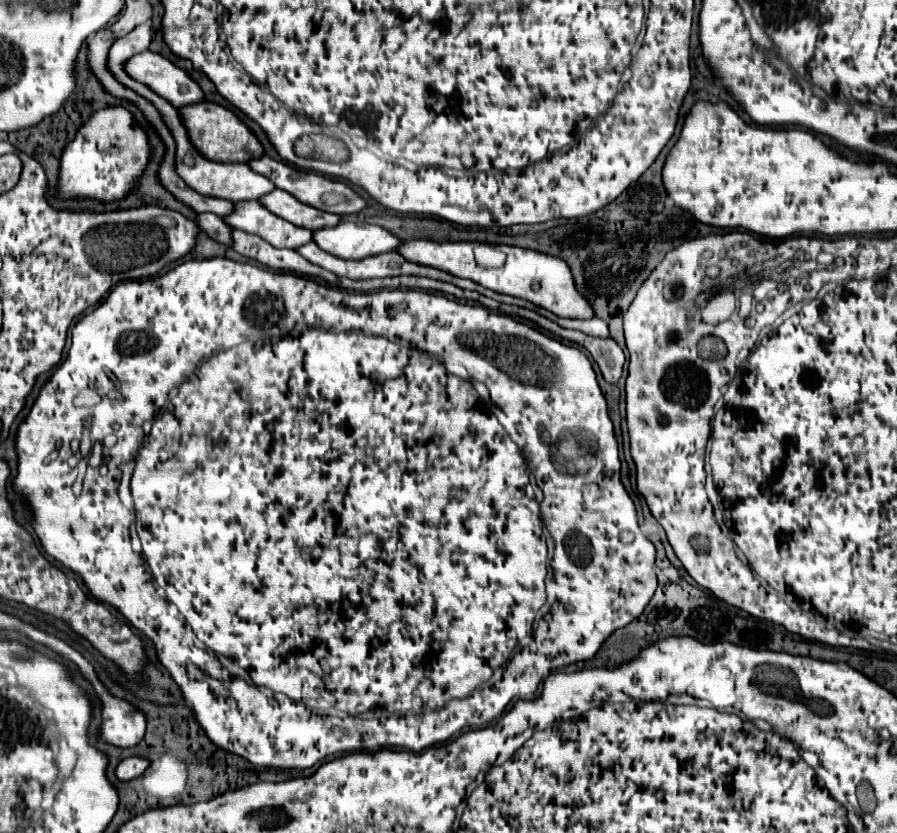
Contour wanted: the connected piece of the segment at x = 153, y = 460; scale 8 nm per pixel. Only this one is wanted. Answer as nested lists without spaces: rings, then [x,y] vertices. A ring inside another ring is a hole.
[[[214,257],[214,259],[202,259],[202,261],[198,261],[198,259],[190,259],[190,261],[184,261],[184,263],[180,263],[180,265],[178,265],[178,267],[174,267],[174,269],[170,269],[170,271],[168,271],[168,273],[164,273],[164,275],[156,275],[156,277],[150,277],[150,279],[142,279],[142,281],[126,281],[126,283],[120,283],[120,285],[116,285],[116,287],[114,287],[114,289],[112,289],[112,291],[110,291],[110,295],[108,295],[108,297],[106,297],[106,301],[104,301],[104,303],[100,303],[100,305],[98,305],[98,307],[96,307],[96,309],[94,309],[94,311],[92,311],[92,313],[88,313],[88,315],[84,315],[84,317],[80,317],[80,319],[78,319],[78,323],[76,323],[76,325],[74,325],[74,327],[72,327],[72,345],[70,345],[70,351],[68,351],[68,355],[66,355],[66,359],[64,359],[64,361],[62,361],[62,363],[60,363],[60,365],[58,365],[58,369],[56,369],[56,371],[54,371],[54,373],[52,373],[52,377],[50,377],[50,379],[48,379],[48,381],[46,381],[46,383],[44,383],[44,385],[42,385],[42,389],[40,389],[40,393],[38,393],[38,397],[36,397],[36,401],[34,401],[34,405],[32,405],[32,409],[30,409],[30,413],[28,413],[28,417],[26,417],[26,419],[24,419],[24,421],[22,421],[22,423],[20,423],[20,427],[18,427],[18,431],[16,431],[16,445],[14,445],[14,447],[16,447],[16,455],[18,455],[18,473],[16,473],[16,477],[14,477],[14,479],[12,479],[12,489],[14,489],[14,493],[18,493],[18,495],[20,495],[20,497],[22,497],[22,501],[24,501],[24,505],[26,505],[26,509],[28,509],[28,511],[30,511],[30,525],[32,525],[32,529],[34,529],[34,533],[36,533],[36,535],[38,535],[38,539],[40,539],[40,545],[42,545],[42,547],[44,547],[44,551],[46,551],[46,553],[48,553],[48,555],[50,555],[50,557],[52,557],[52,559],[56,559],[56,561],[58,561],[58,563],[62,563],[62,565],[64,565],[64,567],[68,567],[68,569],[70,569],[70,571],[74,571],[74,573],[76,573],[76,575],[80,575],[80,577],[82,577],[82,581],[84,581],[84,585],[86,585],[86,587],[88,587],[88,589],[90,589],[90,593],[92,593],[92,595],[94,595],[94,597],[96,597],[96,599],[98,599],[98,601],[102,601],[102,603],[108,603],[108,605],[112,605],[112,607],[116,607],[116,609],[118,609],[118,611],[120,611],[120,613],[122,613],[122,615],[124,615],[124,617],[126,617],[126,619],[128,619],[128,621],[130,621],[130,619],[134,619],[134,617],[136,617],[136,619],[140,619],[140,621],[130,621],[130,623],[132,623],[132,625],[134,625],[134,627],[136,627],[136,631],[138,631],[138,633],[142,633],[142,635],[146,635],[146,637],[148,637],[148,639],[150,639],[150,641],[152,641],[152,645],[154,645],[154,649],[156,649],[156,655],[158,655],[158,661],[160,661],[160,663],[162,663],[162,665],[164,665],[164,663],[166,663],[166,665],[164,665],[164,667],[166,667],[166,669],[168,669],[168,673],[170,673],[170,675],[172,675],[172,679],[174,679],[174,681],[176,681],[176,685],[178,685],[178,687],[180,687],[180,691],[182,691],[182,697],[184,697],[184,701],[186,701],[186,705],[188,705],[188,707],[190,707],[190,709],[192,709],[192,713],[194,713],[194,717],[196,717],[196,721],[198,721],[198,723],[200,723],[200,727],[202,727],[202,729],[204,729],[204,731],[206,731],[206,735],[208,735],[208,739],[210,739],[210,741],[212,741],[212,743],[214,743],[214,745],[218,745],[218,747],[220,747],[220,749],[224,749],[224,751],[230,751],[230,753],[236,753],[236,755],[240,755],[240,757],[244,757],[244,759],[248,759],[248,761],[250,761],[250,763],[252,763],[252,765],[264,765],[264,767],[280,767],[280,769],[308,769],[308,767],[312,767],[312,765],[314,765],[314,763],[320,763],[320,761],[324,761],[324,759],[328,759],[328,757],[330,757],[330,755],[340,755],[340,753],[358,753],[358,751],[378,751],[378,749],[386,749],[386,747],[400,747],[400,749],[408,749],[408,751],[422,751],[422,749],[426,749],[426,747],[430,747],[430,745],[434,745],[434,743],[442,743],[442,741],[446,741],[446,739],[450,739],[450,737],[452,737],[452,735],[454,735],[454,733],[458,733],[458,731],[460,731],[460,729],[464,729],[464,727],[482,727],[482,725],[486,725],[486,723],[488,723],[488,721],[492,721],[492,719],[496,719],[496,717],[498,717],[498,715],[502,715],[502,711],[504,711],[504,709],[506,709],[506,705],[508,705],[508,703],[512,703],[512,701],[514,701],[514,699],[530,699],[530,697],[532,697],[532,695],[534,695],[534,693],[536,693],[536,687],[538,687],[538,685],[540,685],[540,681],[542,681],[542,679],[544,679],[544,677],[548,677],[548,675],[550,675],[550,673],[552,673],[552,671],[554,671],[554,669],[562,669],[562,667],[566,667],[566,665],[570,665],[570,663],[576,663],[576,661],[586,661],[586,659],[592,659],[592,657],[594,657],[594,655],[596,655],[596,651],[598,651],[598,649],[600,649],[600,645],[602,645],[602,643],[604,643],[604,641],[606,641],[606,639],[608,639],[608,637],[610,637],[610,635],[612,635],[612,633],[614,633],[614,631],[616,631],[616,629],[620,629],[620,627],[626,627],[626,625],[628,625],[628,623],[630,623],[630,621],[634,621],[634,619],[636,619],[636,617],[640,617],[640,615],[642,615],[642,611],[644,611],[644,607],[646,607],[646,605],[648,605],[648,601],[650,601],[650,599],[652,599],[652,595],[654,595],[654,591],[656,591],[656,587],[658,587],[658,579],[656,579],[656,549],[654,549],[654,545],[652,545],[652,543],[650,543],[650,541],[648,541],[648,539],[646,539],[646,537],[644,537],[644,535],[642,535],[642,531],[640,531],[640,527],[638,527],[638,519],[636,519],[636,509],[634,509],[634,503],[632,503],[632,499],[630,499],[630,495],[628,495],[628,493],[626,493],[626,489],[624,489],[624,485],[622,485],[622,481],[620,481],[620,459],[618,459],[618,443],[616,443],[616,437],[614,437],[614,429],[612,429],[612,421],[610,421],[610,417],[608,417],[608,407],[606,407],[606,399],[604,399],[604,395],[602,395],[602,391],[600,391],[600,387],[598,387],[598,381],[596,381],[596,373],[594,373],[594,369],[592,369],[592,363],[590,363],[590,361],[588,361],[588,357],[586,357],[586,355],[584,355],[584,353],[582,353],[582,351],[580,351],[580,349],[576,349],[576,347],[570,347],[570,345],[564,345],[564,343],[560,343],[560,341],[556,341],[556,339],[552,339],[552,337],[548,337],[548,335],[544,335],[544,333],[540,333],[540,331],[538,331],[538,329],[534,329],[534,327],[528,327],[528,325],[526,325],[526,323],[520,323],[520,321],[514,321],[514,319],[512,319],[512,317],[508,317],[508,315],[500,315],[500,313],[490,313],[490,311],[488,311],[488,309],[484,309],[484,307],[480,307],[480,305],[468,305],[468,303],[456,303],[456,301],[452,301],[452,299],[448,299],[448,297],[444,297],[444,295],[434,295],[434,293],[428,293],[428,291],[422,291],[422,289],[406,289],[406,291],[402,291],[402,289],[390,289],[390,291],[388,291],[388,289],[382,289],[382,291],[374,291],[374,293],[352,293],[352,291],[344,291],[344,289],[334,289],[334,287],[326,287],[326,285],[320,285],[320,283],[316,283],[316,281],[312,281],[312,279],[308,279],[308,277],[302,277],[302,275],[294,275],[294,273],[274,273],[274,271],[268,271],[268,269],[262,269],[262,267],[258,267],[258,265],[252,265],[252,263],[238,263],[238,261],[232,261],[232,259],[224,259],[224,257]],[[440,355],[452,355],[452,357],[444,357],[444,363],[446,363],[446,361],[452,361],[452,359],[458,359],[458,361],[460,361],[460,363],[462,363],[462,365],[464,365],[464,367],[466,367],[466,369],[468,369],[468,373],[470,373],[470,375],[472,375],[472,377],[474,377],[474,379],[478,379],[478,381],[482,381],[482,383],[486,383],[486,387],[488,387],[488,391],[490,391],[490,399],[491,399],[491,402],[492,402],[492,404],[493,404],[493,406],[494,406],[494,407],[493,407],[493,408],[492,408],[492,410],[491,410],[491,411],[490,411],[490,409],[488,409],[488,411],[486,411],[486,421],[484,421],[484,411],[480,411],[480,399],[479,399],[479,396],[478,396],[478,393],[477,393],[477,392],[476,392],[476,390],[475,390],[475,389],[474,389],[474,387],[472,387],[472,386],[471,386],[471,389],[470,389],[470,392],[469,392],[469,393],[468,393],[468,392],[467,392],[467,391],[465,391],[465,390],[467,390],[467,386],[468,386],[468,383],[466,383],[466,380],[464,380],[464,379],[461,379],[461,378],[459,378],[459,377],[457,377],[457,376],[455,376],[455,375],[452,375],[452,374],[449,374],[449,375],[448,375],[448,369],[446,369],[446,367],[444,367],[444,363],[442,363],[442,357],[440,357]],[[172,387],[178,387],[178,395],[176,395],[176,397],[174,397],[174,405],[172,405],[172,407],[170,407],[170,411],[164,411],[164,415],[160,415],[160,417],[158,417],[158,421],[154,421],[154,425],[152,425],[152,431],[150,431],[150,435],[148,435],[148,437],[144,437],[144,445],[142,445],[142,449],[140,449],[140,453],[138,453],[138,457],[136,457],[136,467],[134,467],[134,473],[132,473],[132,481],[130,481],[130,491],[132,491],[132,499],[134,499],[134,509],[136,509],[136,519],[134,519],[134,513],[130,513],[130,509],[128,509],[128,511],[124,511],[124,509],[120,509],[120,505],[122,505],[122,503],[120,503],[120,499],[118,499],[118,479],[116,479],[116,477],[110,477],[110,475],[86,475],[86,479],[84,479],[84,491],[82,491],[82,495],[78,495],[78,497],[76,497],[76,495],[74,495],[74,493],[72,493],[72,483],[74,483],[74,479],[76,479],[76,471],[74,471],[74,469],[70,469],[70,465],[68,465],[68,455],[72,455],[72,449],[70,449],[70,441],[72,441],[72,439],[74,439],[74,437],[80,437],[80,435],[82,435],[82,427],[84,427],[84,421],[82,421],[82,417],[84,417],[84,415],[92,415],[92,417],[94,417],[94,419],[92,419],[92,425],[90,425],[90,435],[92,435],[92,443],[96,443],[96,441],[102,441],[102,439],[104,439],[104,437],[106,437],[106,435],[110,435],[110,433],[114,433],[114,429],[112,429],[112,423],[118,423],[118,425],[122,425],[122,427],[128,427],[128,435],[130,435],[130,437],[132,437],[132,439],[134,439],[134,437],[136,437],[136,433],[140,433],[140,425],[142,425],[142,421],[146,421],[146,419],[152,419],[152,417],[154,417],[154,413],[156,413],[156,411],[158,411],[158,409],[160,409],[160,407],[162,407],[162,405],[164,405],[164,401],[166,401],[166,399],[168,399],[168,391],[170,391],[170,389],[172,389]],[[532,417],[536,417],[536,431],[534,431],[534,427],[532,427],[532,425],[526,425],[526,423],[528,423],[528,419],[532,419]],[[528,467],[530,467],[530,471],[532,471],[532,473],[533,473],[533,474],[534,474],[534,476],[535,476],[535,478],[536,478],[536,481],[537,481],[537,486],[538,486],[538,487],[539,487],[539,488],[540,488],[540,489],[541,489],[541,491],[542,491],[542,493],[543,493],[543,496],[544,496],[544,497],[543,497],[543,501],[542,501],[542,503],[540,503],[540,505],[538,505],[538,501],[536,501],[536,497],[534,497],[534,495],[532,495],[532,493],[528,493],[528,489],[530,489],[530,471],[528,471]],[[542,521],[544,521],[544,525],[546,525],[546,527],[548,527],[548,531],[550,531],[550,535],[552,535],[552,539],[554,539],[554,553],[552,553],[552,561],[550,561],[550,565],[552,565],[552,569],[554,569],[554,575],[556,575],[556,581],[558,581],[558,587],[560,587],[560,595],[558,595],[558,603],[556,603],[556,605],[554,605],[554,607],[552,607],[552,617],[544,617],[544,619],[542,619],[542,621],[540,621],[540,625],[538,625],[538,629],[536,629],[536,631],[534,631],[534,639],[532,639],[532,641],[530,641],[530,643],[528,643],[528,645],[524,645],[524,647],[522,647],[522,649],[520,649],[520,651],[516,651],[516,649],[518,649],[518,647],[520,647],[520,643],[522,643],[522,641],[526,641],[526,639],[528,639],[528,637],[530,637],[530,635],[532,635],[532,625],[534,625],[534,619],[536,619],[536,613],[538,613],[538,609],[540,609],[540,607],[542,607],[542,605],[544,605],[544,603],[546,603],[546,571],[548,571],[548,547],[546,547],[546,537],[544,537],[544,531],[542,531]],[[134,523],[136,523],[136,529],[138,529],[138,537],[140,537],[140,541],[142,541],[142,555],[140,555],[140,553],[136,553],[136,551],[134,551],[134,549],[132,549],[132,541],[130,541],[130,533],[132,533],[132,527],[134,527]],[[142,557],[144,557],[144,559],[146,559],[146,561],[148,561],[148,567],[150,567],[150,569],[152,569],[152,573],[148,573],[148,571],[146,571],[146,569],[148,569],[148,567],[146,567],[146,561],[144,561],[144,559],[142,559]],[[150,575],[154,575],[154,581],[156,581],[156,583],[158,583],[158,585],[160,585],[160,587],[162,587],[162,589],[164,589],[164,593],[166,593],[166,597],[160,597],[160,595],[158,595],[158,593],[156,593],[156,587],[154,587],[154,583],[150,583]],[[166,599],[168,599],[168,601],[170,601],[170,603],[174,603],[174,605],[176,605],[176,607],[178,607],[178,611],[180,611],[180,613],[182,613],[182,617],[180,617],[180,613],[178,613],[178,615],[170,615],[170,605],[168,605],[168,601],[166,601]],[[196,637],[198,637],[198,641],[202,641],[202,643],[204,643],[204,645],[206,645],[206,649],[208,649],[208,651],[212,651],[212,653],[216,653],[216,655],[226,655],[226,657],[228,657],[228,659],[230,659],[230,661],[234,661],[234,663],[236,663],[236,665],[240,665],[240,667],[242,667],[242,669],[246,669],[246,671],[248,671],[248,675],[250,675],[250,679],[252,679],[252,681],[254,681],[254,683],[256,683],[256,685],[260,685],[260,687],[250,687],[250,685],[248,685],[248,683],[246,683],[246,681],[242,681],[242,679],[234,679],[234,683],[232,683],[232,685],[230,685],[230,689],[228,689],[228,691],[230,691],[230,695],[228,695],[228,697],[224,697],[224,695],[216,695],[216,693],[214,693],[214,689],[212,689],[212,687],[210,687],[210,685],[208,685],[208,683],[206,683],[206,681],[202,681],[202,677],[200,677],[200,675],[198,675],[198,673],[196,673],[196,671],[202,671],[202,649],[198,649],[198,647],[196,647]],[[498,669],[502,669],[502,679],[500,679],[500,681],[492,681],[492,677],[494,677],[494,673],[496,673],[496,671],[498,671]]]

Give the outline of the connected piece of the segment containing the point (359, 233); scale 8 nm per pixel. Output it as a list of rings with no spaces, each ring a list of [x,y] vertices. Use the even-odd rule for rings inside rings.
[[[342,221],[332,229],[314,231],[314,243],[336,257],[364,259],[368,255],[396,251],[402,239],[378,225]]]

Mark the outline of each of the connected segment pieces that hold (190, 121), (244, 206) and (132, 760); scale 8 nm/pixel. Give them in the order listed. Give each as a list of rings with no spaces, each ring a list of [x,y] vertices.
[[[202,101],[196,105],[186,105],[180,109],[184,125],[192,137],[192,143],[204,157],[212,157],[212,161],[226,161],[226,163],[248,163],[256,157],[264,155],[264,147],[258,137],[226,107],[210,101]]]
[[[238,201],[236,213],[232,213],[232,217],[224,217],[224,221],[228,221],[228,225],[234,229],[242,229],[266,239],[274,247],[298,249],[300,245],[312,241],[312,231],[280,219],[264,209],[260,201]]]
[[[126,757],[124,761],[120,761],[120,765],[116,767],[116,775],[120,781],[130,781],[130,779],[138,779],[144,775],[144,771],[148,769],[150,761],[144,757]]]

